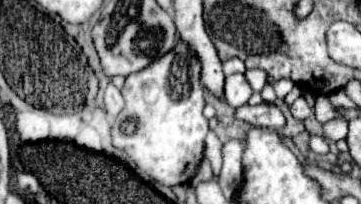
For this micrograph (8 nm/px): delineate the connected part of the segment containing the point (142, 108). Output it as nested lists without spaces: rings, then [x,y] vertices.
[[[179,39],[169,53],[125,79],[123,97],[125,107],[113,125],[113,145],[163,185],[171,187],[191,181],[201,163],[203,141],[209,131],[203,117],[205,89],[201,83],[201,61],[195,51]]]

